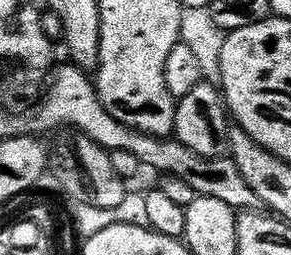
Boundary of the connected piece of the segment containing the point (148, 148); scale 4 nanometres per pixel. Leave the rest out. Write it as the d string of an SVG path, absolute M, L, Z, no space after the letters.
M74 62L61 63L53 68L48 86L37 104L39 105L38 117L44 126L54 127L57 123L63 123L66 127L74 127L70 129L77 134L87 135L92 141L96 141L96 145L105 147L109 152L124 149L132 153L132 157L136 157L143 168L151 167L162 175L180 177L180 181L187 183L194 190L195 195L217 197L220 201L224 201L224 205L234 208L235 212L259 206L256 193L248 189L240 169L236 169L234 162L226 155L200 157L200 153L192 153L192 149L188 149L188 145L184 145L178 139L149 135L116 121L116 117L112 117L112 113L104 109L97 91L92 86L91 76Z

